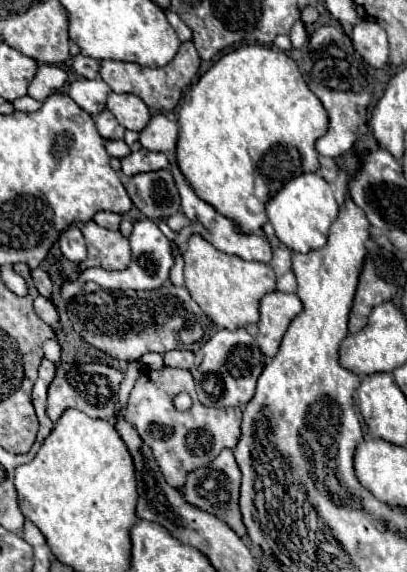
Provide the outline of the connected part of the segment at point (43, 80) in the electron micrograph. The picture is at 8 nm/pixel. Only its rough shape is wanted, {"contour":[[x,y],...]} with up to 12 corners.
{"contour":[[41,65],[29,85],[31,97],[45,101],[67,81],[59,65]]}

